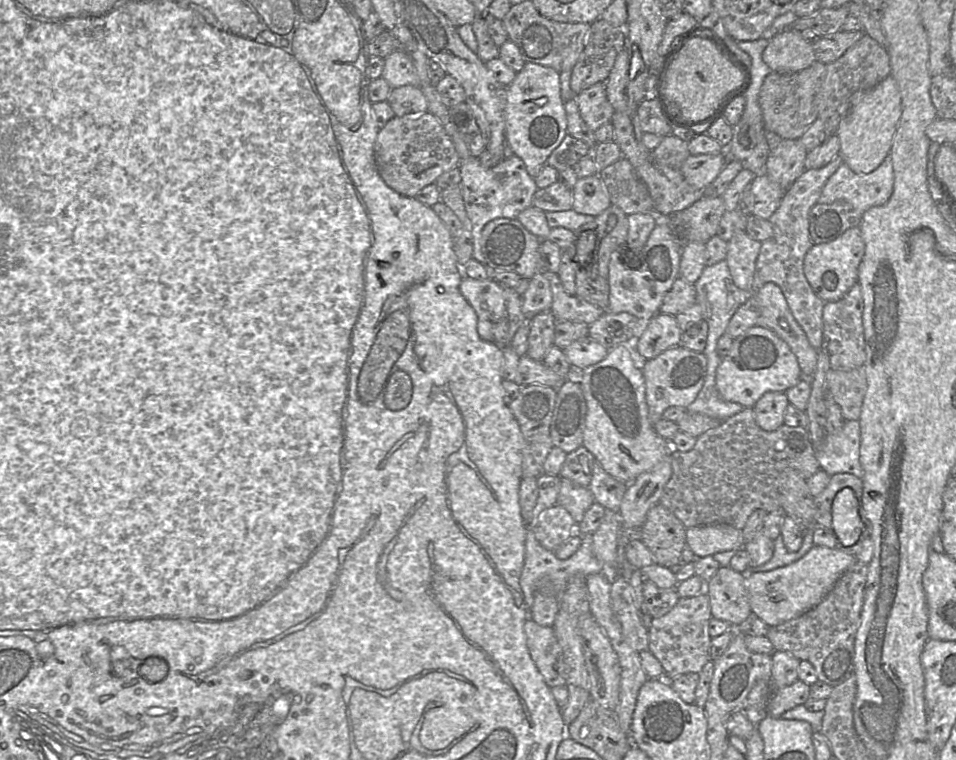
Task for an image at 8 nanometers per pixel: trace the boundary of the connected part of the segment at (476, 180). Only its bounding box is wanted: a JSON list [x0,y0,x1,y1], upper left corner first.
[458,155,538,264]

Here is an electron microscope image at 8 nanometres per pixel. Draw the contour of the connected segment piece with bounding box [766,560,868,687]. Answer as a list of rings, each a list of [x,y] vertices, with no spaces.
[[[855,561],[836,581],[825,598],[806,613],[769,628],[767,638],[775,651],[785,651],[800,661],[808,661],[815,669],[818,680],[835,687],[847,680],[854,671],[855,637],[860,625],[868,564]]]

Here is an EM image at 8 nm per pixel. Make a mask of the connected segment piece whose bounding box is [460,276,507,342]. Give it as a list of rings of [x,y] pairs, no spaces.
[[[464,276],[460,292],[477,314],[480,338],[493,342],[493,327],[507,317],[503,286],[493,279],[476,280]]]

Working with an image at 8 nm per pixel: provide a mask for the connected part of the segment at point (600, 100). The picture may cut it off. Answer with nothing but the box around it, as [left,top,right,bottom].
[574,83,614,131]

